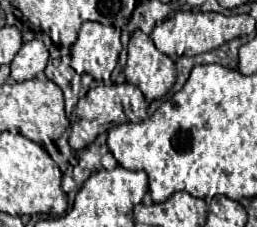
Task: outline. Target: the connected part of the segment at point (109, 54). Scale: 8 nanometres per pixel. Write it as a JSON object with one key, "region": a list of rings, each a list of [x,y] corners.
{"region":[[[87,21],[79,29],[79,39],[71,47],[71,67],[81,75],[89,73],[95,81],[111,83],[111,71],[121,53],[119,29]]]}

